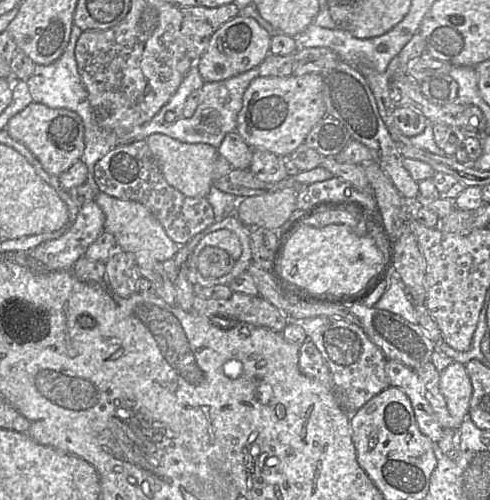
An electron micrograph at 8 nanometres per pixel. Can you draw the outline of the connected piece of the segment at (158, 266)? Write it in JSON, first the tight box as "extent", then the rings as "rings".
{"extent":[94,191,180,305],"rings":[[[101,191],[96,193],[94,200],[105,215],[104,231],[114,236],[117,249],[133,254],[141,277],[155,286],[156,296],[170,305],[176,304],[173,282],[168,278],[162,264],[173,258],[180,246],[167,235],[157,218],[140,202],[121,200]]]}

